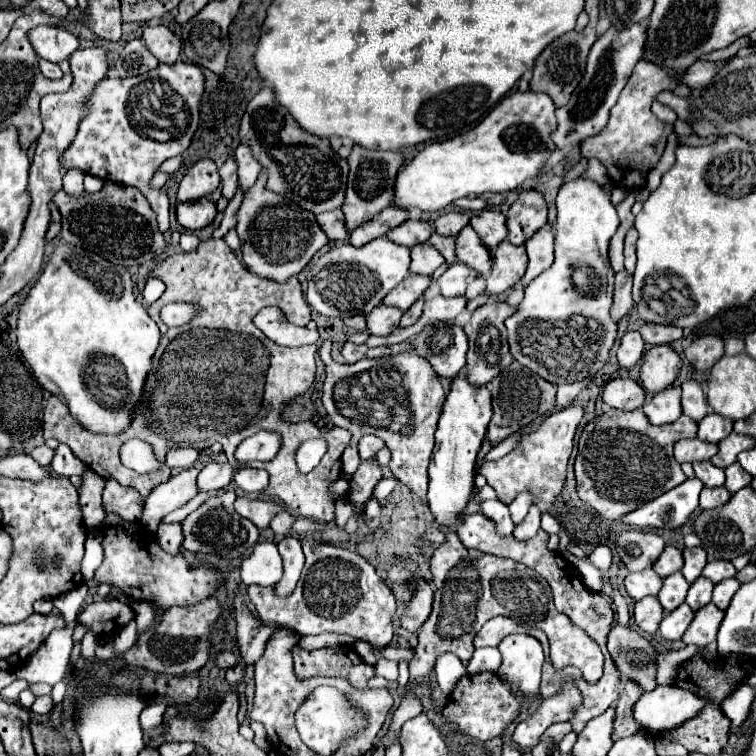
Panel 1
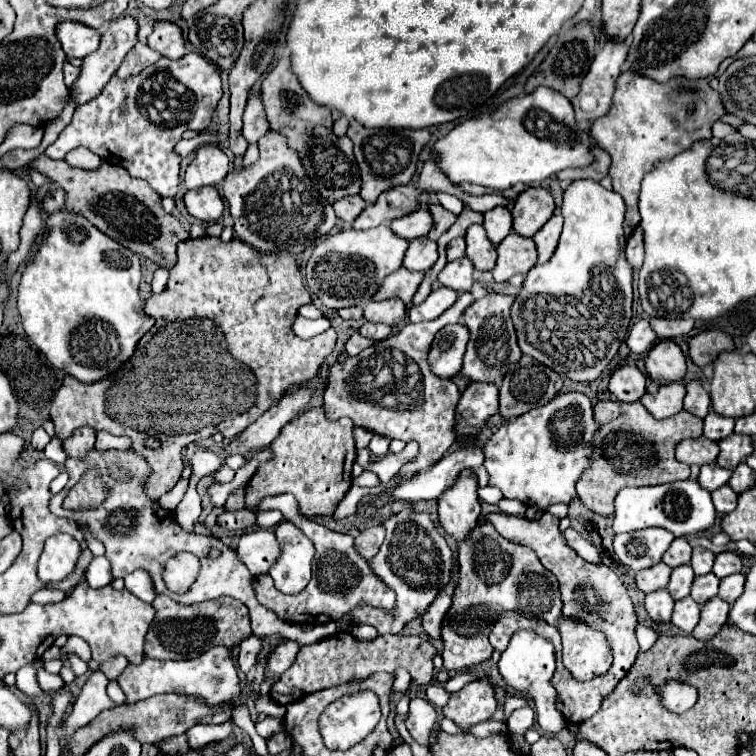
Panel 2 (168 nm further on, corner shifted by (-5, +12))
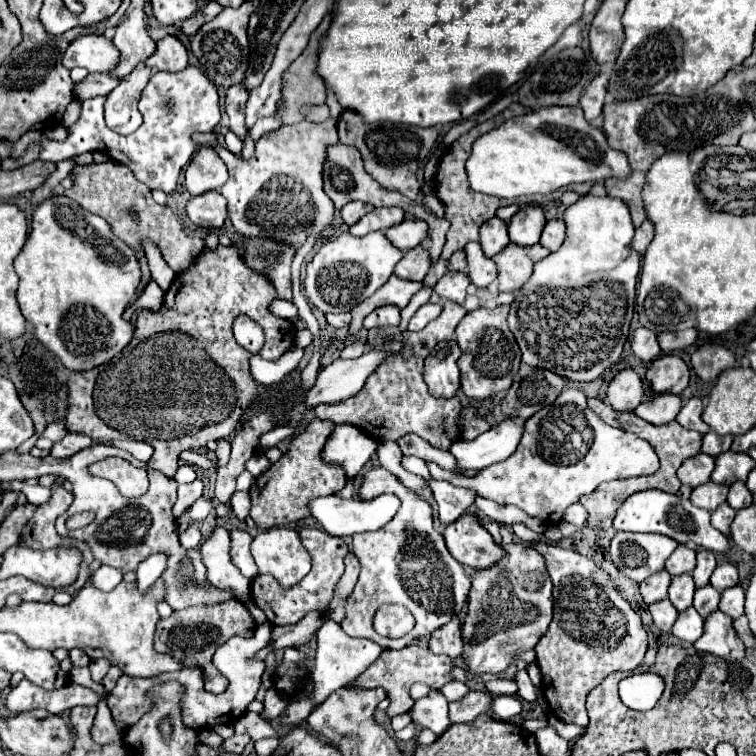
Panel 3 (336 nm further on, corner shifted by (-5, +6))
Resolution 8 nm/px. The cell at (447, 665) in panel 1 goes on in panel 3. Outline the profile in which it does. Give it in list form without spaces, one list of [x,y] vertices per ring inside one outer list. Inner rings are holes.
[[[430,690],[426,696],[418,698],[410,710],[412,722],[420,728],[432,730],[436,736],[448,730],[448,700],[438,690]]]

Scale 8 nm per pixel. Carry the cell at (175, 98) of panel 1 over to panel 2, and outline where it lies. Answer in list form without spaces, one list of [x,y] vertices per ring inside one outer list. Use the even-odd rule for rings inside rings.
[[[190,52],[178,60],[160,58],[140,74],[128,78],[112,76],[98,98],[74,112],[72,122],[44,154],[64,160],[70,150],[84,146],[104,162],[124,166],[130,176],[144,178],[162,198],[174,198],[180,174],[180,158],[174,154],[174,146],[186,130],[200,132],[210,124],[220,96],[220,72],[200,54]]]

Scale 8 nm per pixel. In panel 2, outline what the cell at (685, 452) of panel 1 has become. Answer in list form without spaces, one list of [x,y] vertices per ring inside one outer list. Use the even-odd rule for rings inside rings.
[[[706,436],[688,438],[676,446],[676,458],[678,460],[682,460],[686,464],[698,464],[698,466],[714,462],[718,452],[720,452],[718,442],[706,440]]]

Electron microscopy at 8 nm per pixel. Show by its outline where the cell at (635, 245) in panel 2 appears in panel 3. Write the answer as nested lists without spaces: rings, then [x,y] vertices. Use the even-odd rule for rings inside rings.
[[[646,218],[646,220],[642,222],[642,226],[636,228],[636,234],[634,234],[634,242],[632,242],[632,246],[634,246],[640,254],[644,254],[644,250],[646,250],[648,244],[652,242],[652,238],[654,238],[654,224]]]

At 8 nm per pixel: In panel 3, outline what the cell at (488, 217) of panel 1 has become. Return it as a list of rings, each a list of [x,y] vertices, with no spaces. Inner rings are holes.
[[[494,216],[480,226],[480,246],[488,258],[492,258],[500,250],[504,250],[508,244],[510,244],[510,240],[508,240],[508,232],[506,232],[506,222],[502,222],[500,218]]]

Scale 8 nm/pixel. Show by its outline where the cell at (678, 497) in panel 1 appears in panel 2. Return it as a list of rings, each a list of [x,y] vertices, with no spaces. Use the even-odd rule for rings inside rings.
[[[680,480],[674,484],[662,484],[662,486],[646,486],[646,488],[624,488],[618,492],[614,500],[616,512],[614,512],[614,534],[632,532],[638,528],[666,528],[674,536],[688,536],[694,532],[704,532],[712,528],[716,510],[710,498],[710,492],[700,486],[698,480]]]

